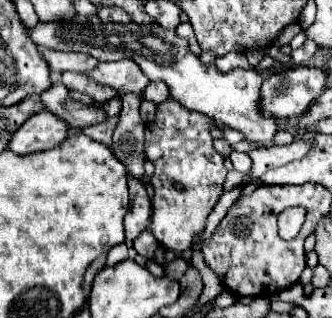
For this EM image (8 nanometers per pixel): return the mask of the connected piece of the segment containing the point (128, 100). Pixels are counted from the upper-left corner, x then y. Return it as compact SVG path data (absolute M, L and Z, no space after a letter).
M128 92L122 98L122 112L120 112L120 124L114 130L114 144L112 152L118 156L126 170L134 174L134 178L144 176L144 122L140 118L140 102L142 96Z

